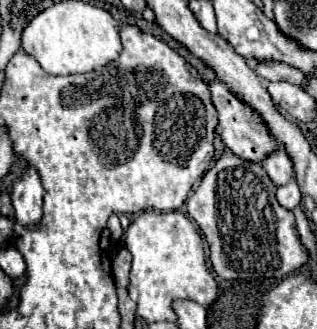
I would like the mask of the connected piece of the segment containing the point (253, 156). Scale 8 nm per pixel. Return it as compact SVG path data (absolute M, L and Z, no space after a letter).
M210 81L210 91L212 91L212 103L218 111L218 133L222 141L226 143L228 149L232 149L238 157L246 161L262 161L270 151L278 149L276 141L270 137L264 121L260 119L258 113L254 113L246 103L242 103L236 95L228 91L228 87L222 81Z

